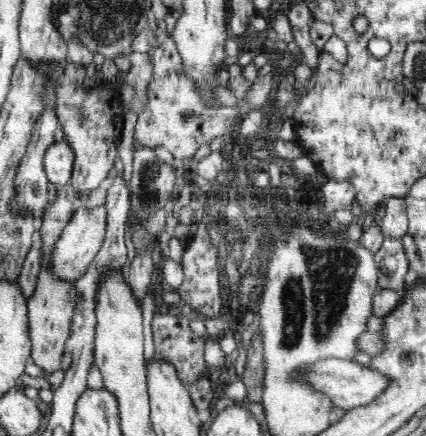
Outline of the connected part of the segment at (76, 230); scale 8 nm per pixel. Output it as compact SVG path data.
M105 205L94 208L80 207L56 239L49 258L49 272L64 282L75 283L76 280L80 280L102 248L106 227L107 210Z

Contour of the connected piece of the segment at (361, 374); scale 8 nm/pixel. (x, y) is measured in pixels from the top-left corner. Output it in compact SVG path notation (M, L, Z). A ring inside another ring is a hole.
M334 357L320 360L312 366L308 366L300 374L300 379L304 383L312 385L314 391L320 391L326 395L332 401L333 406L344 408L346 411L350 410L349 408L368 404L382 392L386 392L386 388L388 388L388 379L382 377L378 371L374 371L374 368L366 368L362 364Z

